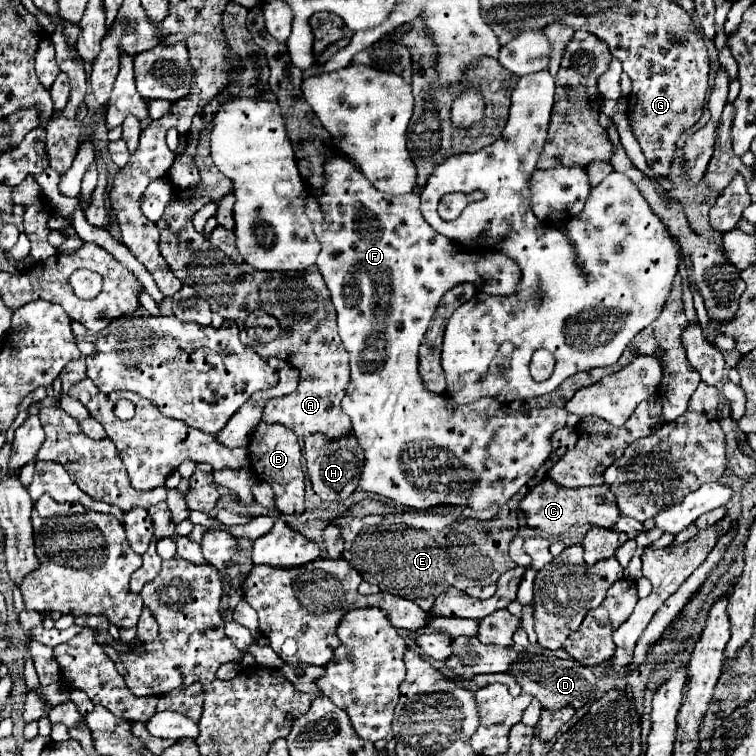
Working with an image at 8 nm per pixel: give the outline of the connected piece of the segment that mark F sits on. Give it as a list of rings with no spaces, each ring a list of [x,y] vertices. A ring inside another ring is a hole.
[[[340,156],[326,162],[324,194],[310,190],[306,214],[322,246],[316,266],[330,290],[338,314],[338,332],[350,354],[350,382],[346,384],[342,410],[350,416],[352,432],[364,450],[358,486],[390,500],[396,508],[418,512],[434,506],[470,506],[474,510],[486,510],[492,504],[504,506],[544,466],[552,452],[550,436],[566,426],[568,411],[550,406],[514,412],[507,404],[488,398],[458,406],[450,398],[428,394],[418,376],[418,348],[440,298],[448,290],[458,282],[472,282],[482,292],[508,296],[520,282],[516,262],[490,250],[456,248],[424,218],[396,218],[396,196],[378,192],[362,172]]]

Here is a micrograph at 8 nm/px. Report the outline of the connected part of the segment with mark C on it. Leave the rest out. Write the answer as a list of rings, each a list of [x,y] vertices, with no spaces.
[[[544,480],[522,498],[518,508],[524,514],[528,528],[542,530],[550,536],[562,536],[570,526],[584,526],[584,524],[598,528],[612,528],[620,518],[620,508],[614,494],[610,492],[610,486],[566,488],[566,486],[558,486],[556,482]]]

